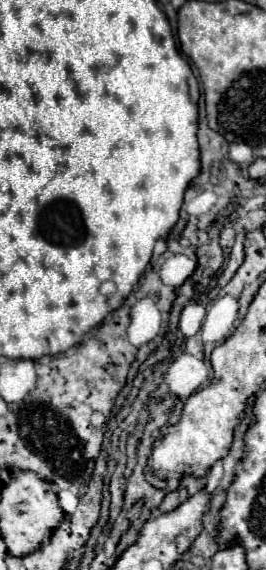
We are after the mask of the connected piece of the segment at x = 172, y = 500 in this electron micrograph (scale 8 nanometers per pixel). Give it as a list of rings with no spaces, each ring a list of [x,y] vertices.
[[[179,488],[179,490],[175,490],[175,492],[169,492],[169,494],[163,498],[159,510],[161,510],[161,512],[171,512],[171,510],[175,510],[179,504],[183,504],[185,500],[187,500],[187,490],[185,490],[185,488]]]

